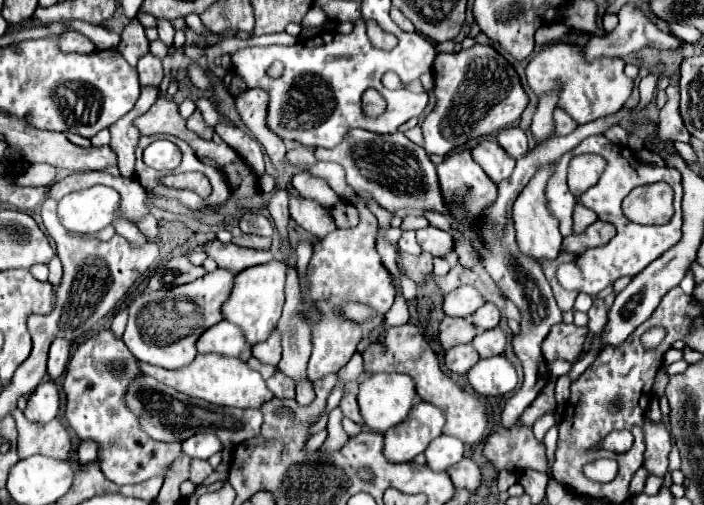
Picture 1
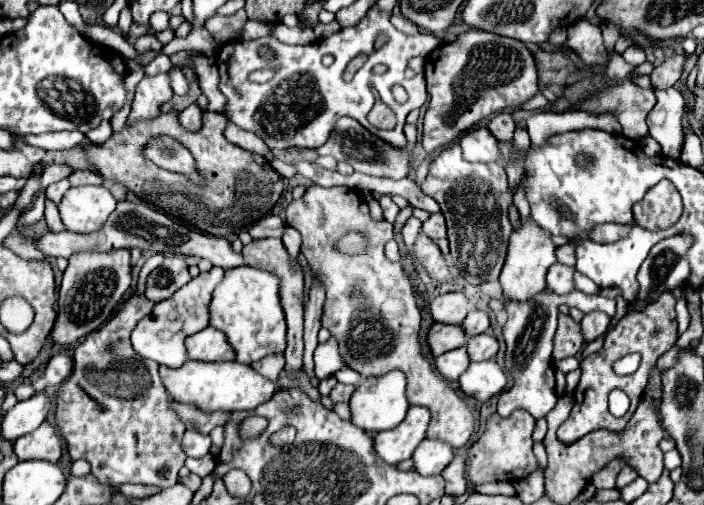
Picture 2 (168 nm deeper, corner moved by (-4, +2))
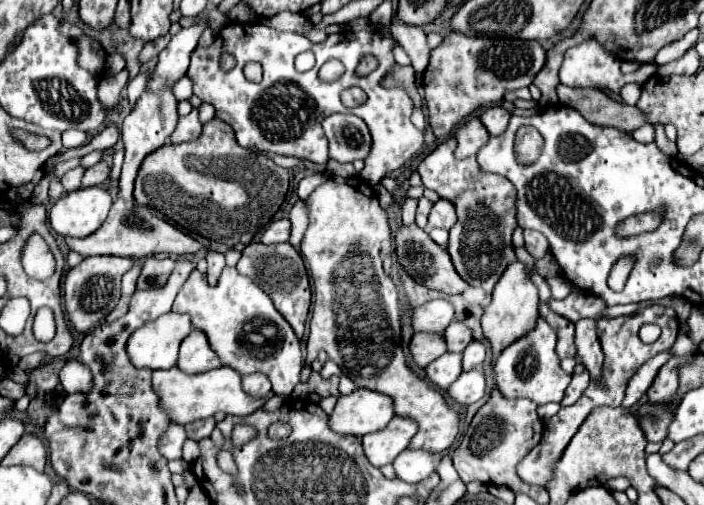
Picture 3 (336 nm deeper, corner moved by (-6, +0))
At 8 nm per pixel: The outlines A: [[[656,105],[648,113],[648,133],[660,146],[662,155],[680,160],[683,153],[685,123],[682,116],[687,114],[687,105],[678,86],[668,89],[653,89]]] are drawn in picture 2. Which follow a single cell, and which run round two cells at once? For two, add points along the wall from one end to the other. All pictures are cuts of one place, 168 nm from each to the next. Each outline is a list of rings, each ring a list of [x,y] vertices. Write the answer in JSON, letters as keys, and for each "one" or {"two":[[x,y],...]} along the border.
{"A":"one"}

